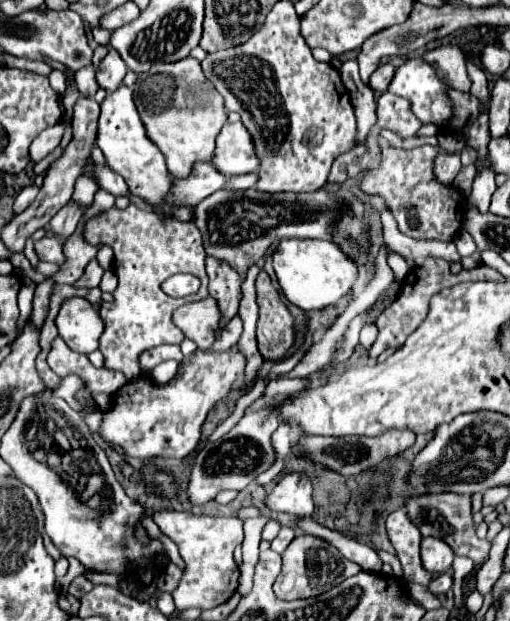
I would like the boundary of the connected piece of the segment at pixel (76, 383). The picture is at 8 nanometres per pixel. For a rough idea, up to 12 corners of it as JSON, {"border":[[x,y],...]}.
{"border":[[67,376],[55,394],[67,404],[75,404],[81,410],[81,404],[75,400],[77,388],[83,382],[79,376]]}

